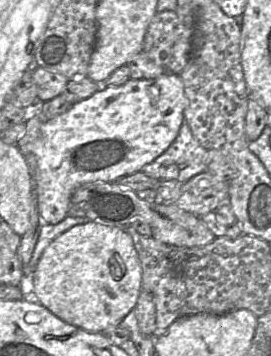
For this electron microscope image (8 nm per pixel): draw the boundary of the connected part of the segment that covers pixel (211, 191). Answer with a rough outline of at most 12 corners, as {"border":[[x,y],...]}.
{"border":[[203,171],[182,185],[178,208],[203,216],[229,197],[229,181]]}

